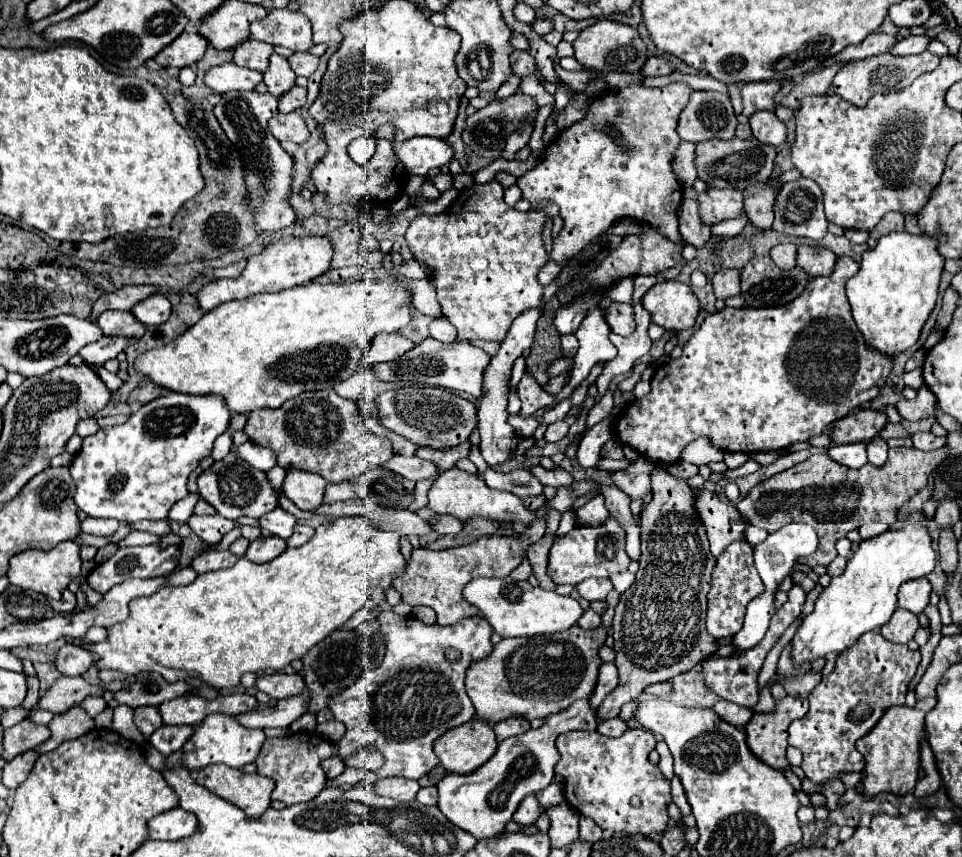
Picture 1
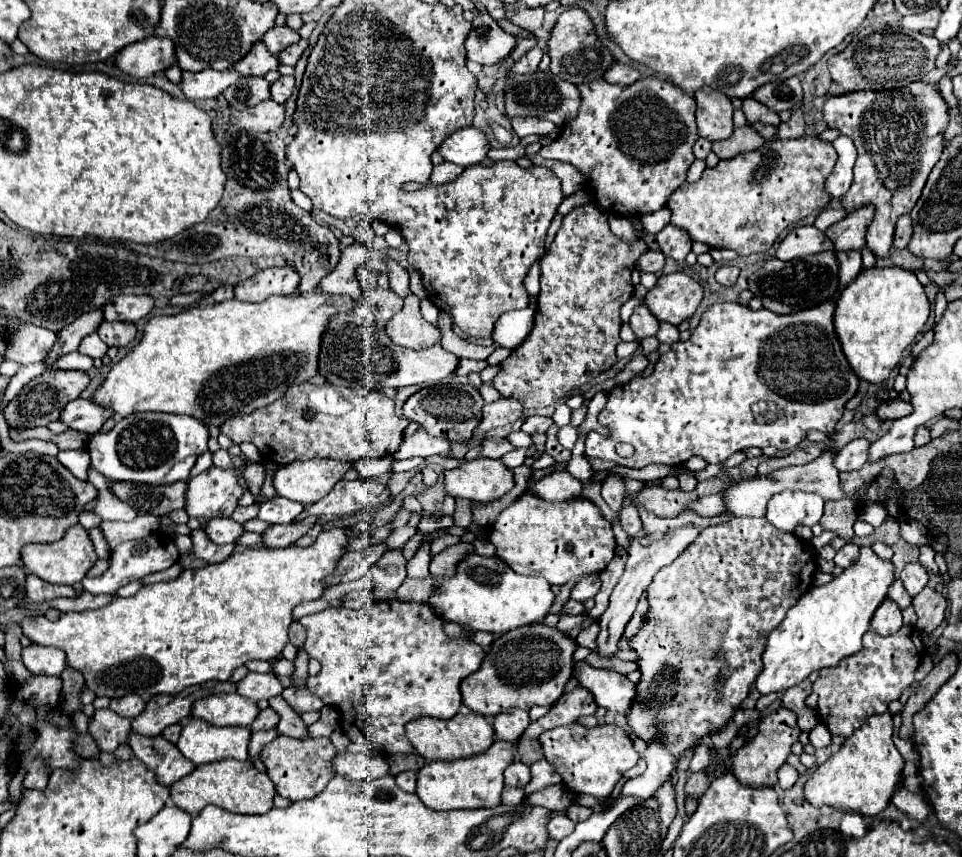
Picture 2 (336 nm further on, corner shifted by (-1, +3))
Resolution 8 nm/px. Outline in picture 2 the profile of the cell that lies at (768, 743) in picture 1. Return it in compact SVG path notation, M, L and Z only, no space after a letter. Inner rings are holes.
M786 708L774 710L772 714L762 718L762 722L758 726L758 734L750 740L750 744L744 744L736 752L734 762L732 762L732 774L744 786L752 786L752 788L774 786L778 782L776 772L790 756L790 746L798 740L798 736L800 736L800 728L796 724L796 714L792 710L786 710Z

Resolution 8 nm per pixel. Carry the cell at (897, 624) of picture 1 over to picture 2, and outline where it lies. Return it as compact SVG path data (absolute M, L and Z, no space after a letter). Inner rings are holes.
M886 598L886 602L882 602L882 606L878 606L878 610L874 612L870 628L880 636L890 636L896 630L900 630L900 626L902 626L902 612L894 600Z

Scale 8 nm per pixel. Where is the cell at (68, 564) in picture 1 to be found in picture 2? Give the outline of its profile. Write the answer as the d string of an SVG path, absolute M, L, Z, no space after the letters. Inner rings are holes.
M76 524L76 526L70 526L68 534L54 544L28 544L28 546L24 546L22 560L24 560L24 566L28 572L36 574L38 578L42 578L50 584L76 584L76 582L82 582L82 578L94 566L98 556L94 552L94 544L90 540L88 530L84 530L80 524Z

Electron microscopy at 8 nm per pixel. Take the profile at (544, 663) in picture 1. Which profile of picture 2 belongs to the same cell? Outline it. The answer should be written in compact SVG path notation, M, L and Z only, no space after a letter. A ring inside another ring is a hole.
M544 624L510 630L490 644L480 670L462 680L462 702L482 716L496 716L508 708L550 708L564 694L564 686L570 680L574 650L576 640Z

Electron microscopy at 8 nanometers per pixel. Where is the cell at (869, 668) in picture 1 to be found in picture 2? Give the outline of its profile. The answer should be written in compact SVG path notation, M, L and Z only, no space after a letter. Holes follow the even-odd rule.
M902 626L896 634L880 636L868 630L862 638L864 648L858 654L844 658L834 668L822 668L820 678L814 682L818 694L818 716L832 734L850 736L874 714L888 712L888 704L898 700L904 688L914 682L914 672L924 654L920 630L916 626Z

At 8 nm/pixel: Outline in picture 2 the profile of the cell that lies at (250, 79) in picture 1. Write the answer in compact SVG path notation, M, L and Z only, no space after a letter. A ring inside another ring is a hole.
M206 68L202 72L182 72L180 90L190 100L204 100L220 96L228 86L232 86L240 74L236 70L214 70Z

